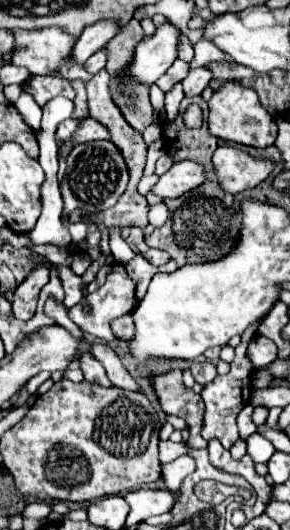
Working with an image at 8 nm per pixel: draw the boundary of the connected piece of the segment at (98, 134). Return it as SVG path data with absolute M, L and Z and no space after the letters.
M86 118L86 120L82 120L78 132L74 134L74 144L82 144L82 142L90 142L90 140L106 140L106 138L110 138L110 132L106 132L106 128L102 128L102 124L98 124L98 120Z

